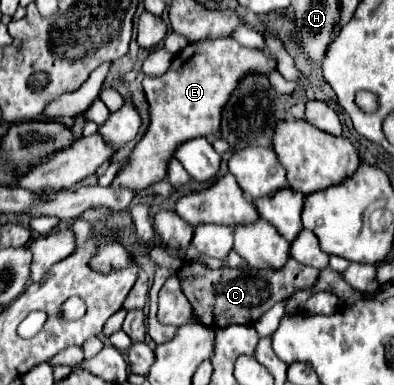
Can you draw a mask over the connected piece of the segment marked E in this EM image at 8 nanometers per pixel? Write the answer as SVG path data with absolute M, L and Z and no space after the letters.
M233 38L219 40L195 40L189 42L179 54L175 54L169 70L161 76L145 76L143 88L151 106L151 124L141 142L131 152L125 166L117 172L111 188L125 184L125 188L143 190L167 174L167 160L173 150L185 140L211 136L219 130L221 110L247 72L271 72L275 60L265 50L251 50L235 42Z

